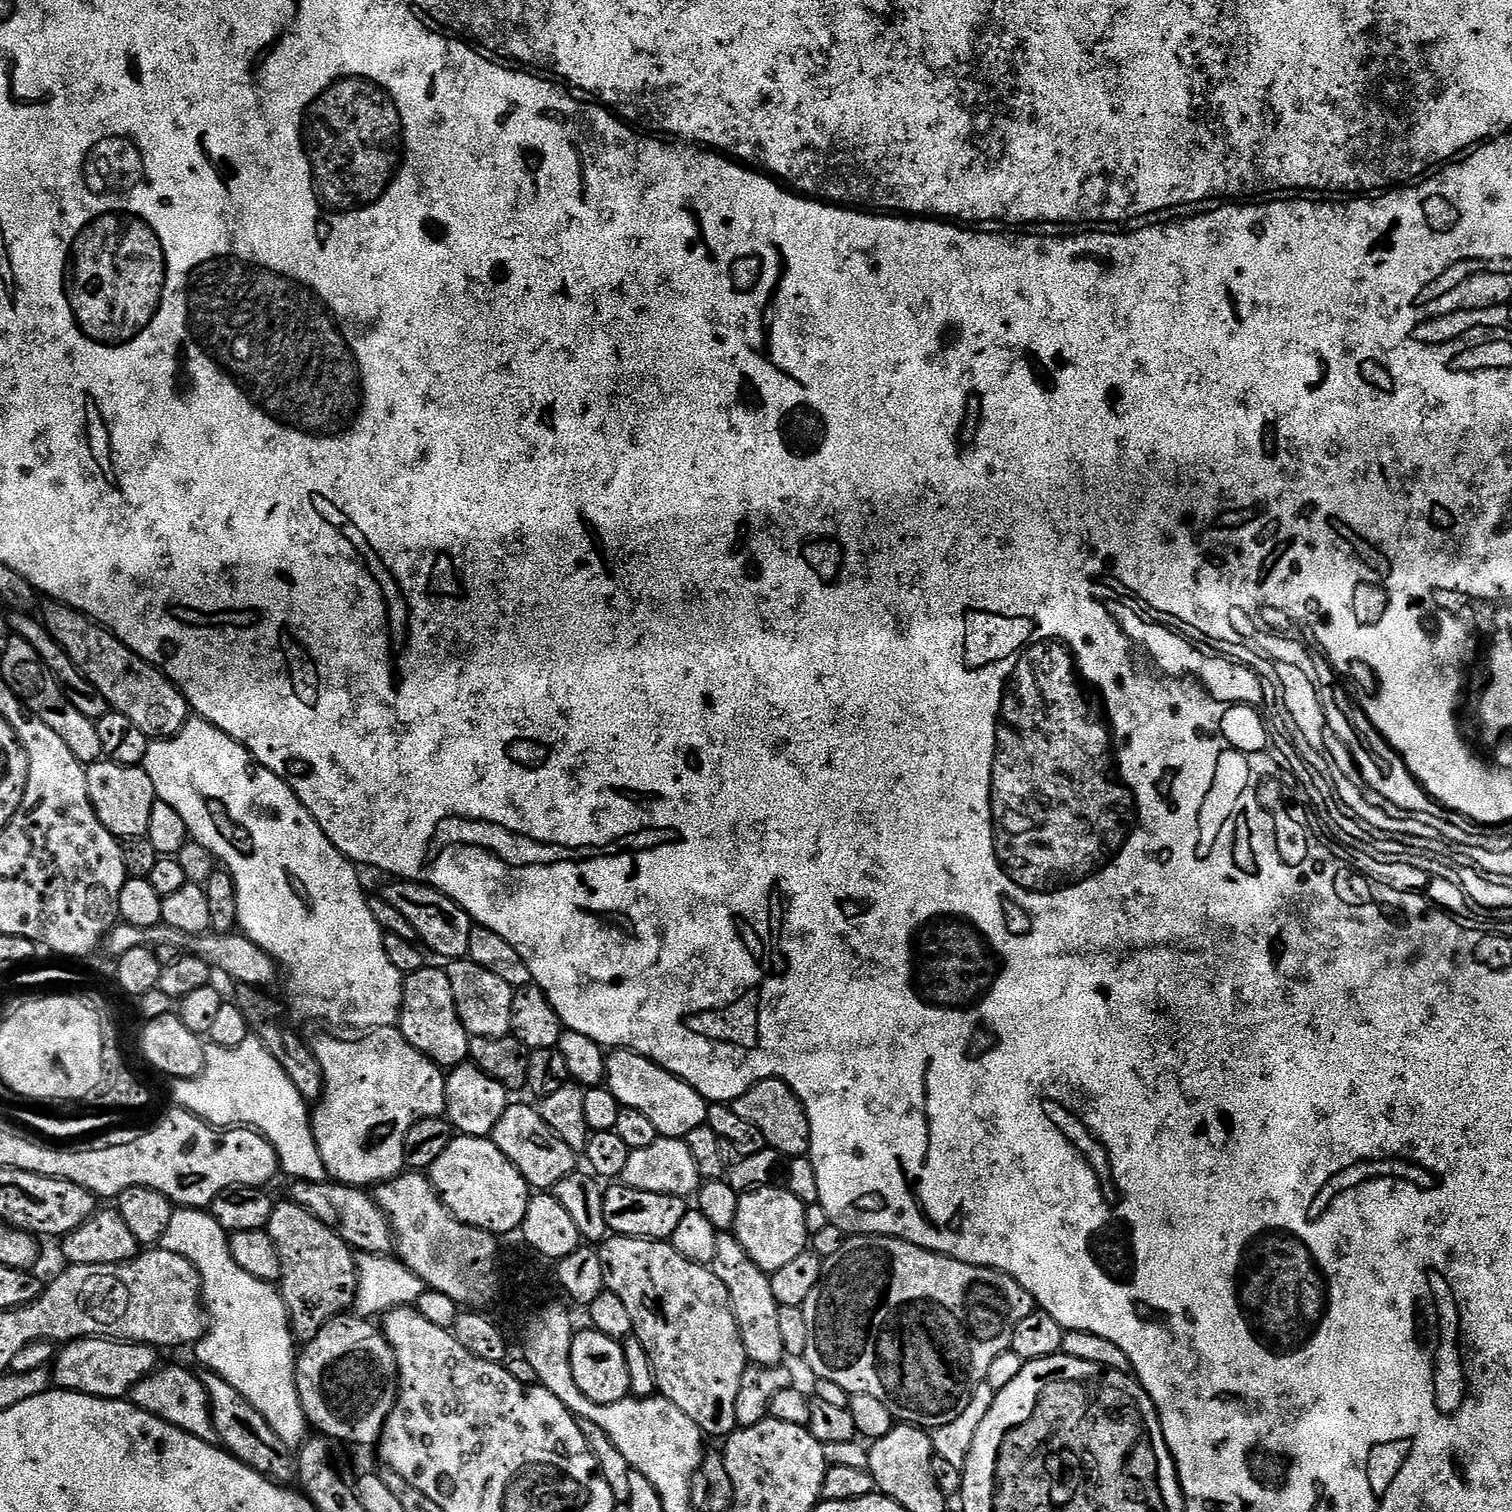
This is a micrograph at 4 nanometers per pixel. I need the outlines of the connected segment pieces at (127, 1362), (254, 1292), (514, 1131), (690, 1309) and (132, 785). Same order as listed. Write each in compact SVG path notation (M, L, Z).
M85 1336L83 1340L69 1340L59 1349L54 1376L65 1392L81 1392L103 1400L118 1400L127 1397L134 1386L157 1370L156 1355L157 1349L151 1344Z
M186 1207L173 1211L170 1226L160 1240L159 1247L186 1258L200 1274L202 1303L210 1317L210 1327L204 1339L195 1345L197 1358L202 1363L209 1364L220 1375L221 1381L234 1386L245 1396L264 1415L266 1422L270 1422L270 1426L278 1434L278 1438L282 1438L284 1444L299 1445L309 1435L307 1432L308 1428L310 1429L310 1421L304 1413L296 1385L298 1344L294 1339L290 1304L282 1295L281 1289L275 1283L259 1280L234 1260L229 1233L224 1231L224 1227L218 1223L211 1211Z
M509 1103L498 1126L494 1126L490 1139L496 1143L498 1150L502 1150L502 1154L510 1158L513 1166L528 1179L533 1189L555 1189L559 1180L577 1171L577 1153L572 1152L570 1146L566 1146L566 1142L554 1134L554 1130L550 1130L550 1126L533 1105L531 1108L528 1104Z
M612 1234L599 1245L598 1251L606 1269L607 1287L611 1289L611 1291L616 1292L618 1298L622 1298L622 1302L626 1302L626 1310L630 1310L634 1336L644 1344L645 1348L650 1350L652 1372L655 1376L659 1395L665 1396L670 1402L674 1402L674 1406L678 1406L678 1410L682 1410L686 1413L686 1415L699 1426L701 1433L707 1434L709 1437L711 1437L710 1435L720 1436L719 1438L731 1436L738 1427L736 1423L738 1386L742 1382L742 1374L745 1368L749 1367L750 1361L744 1349L740 1331L736 1325L736 1315L732 1312L732 1299L726 1290L726 1286L721 1282L720 1277L712 1273L711 1267L695 1264L686 1258L682 1258L682 1254L678 1254L678 1250L674 1250L671 1243L668 1242Z
M104 758L99 762L87 765L88 789L92 795L92 803L100 821L104 823L112 835L117 838L144 838L148 835L151 822L151 811L158 801L155 784L150 780L150 774L142 766L131 764L114 764Z

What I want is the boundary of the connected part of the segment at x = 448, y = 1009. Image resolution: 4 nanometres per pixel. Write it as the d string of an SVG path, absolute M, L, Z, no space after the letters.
M425 966L419 968L417 972L407 973L404 982L404 1004L400 1007L398 1027L403 1036L422 1055L429 1056L435 1064L440 1065L441 1069L451 1070L469 1059L468 1042L470 1037L458 1018L458 1010L454 1002L454 990L450 990L450 978L443 967L431 968L431 966Z

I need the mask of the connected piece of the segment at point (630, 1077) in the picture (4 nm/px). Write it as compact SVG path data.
M616 1050L611 1053L610 1060L616 1064L620 1064L620 1073L616 1076L616 1081L610 1084L612 1093L620 1099L621 1105L625 1108L633 1108L642 1114L646 1114L646 1118L650 1118L650 1122L654 1122L654 1126L660 1131L661 1137L675 1136L677 1138L687 1137L698 1127L701 1127L708 1119L709 1101L698 1094L698 1090L694 1090L686 1081L678 1079L673 1072L667 1072L662 1066L658 1066L653 1060L648 1060L644 1056L638 1055L636 1052L627 1050Z

